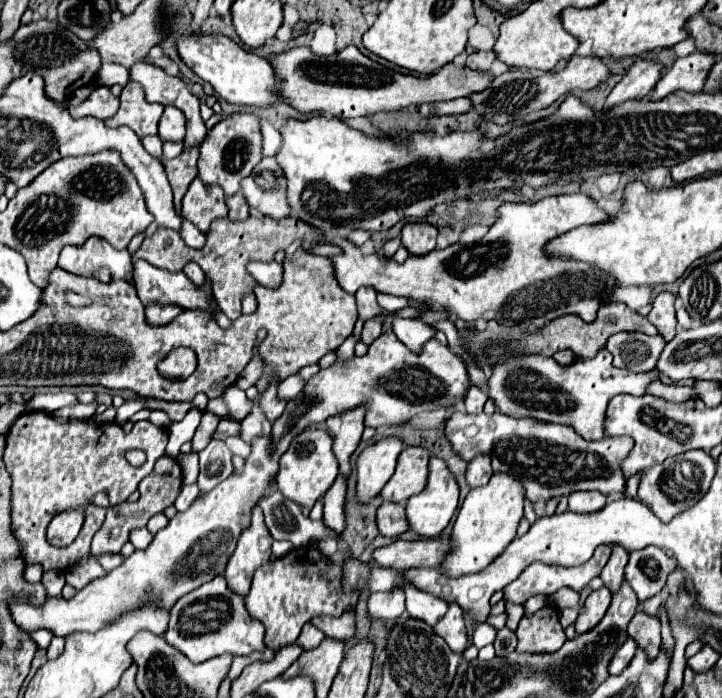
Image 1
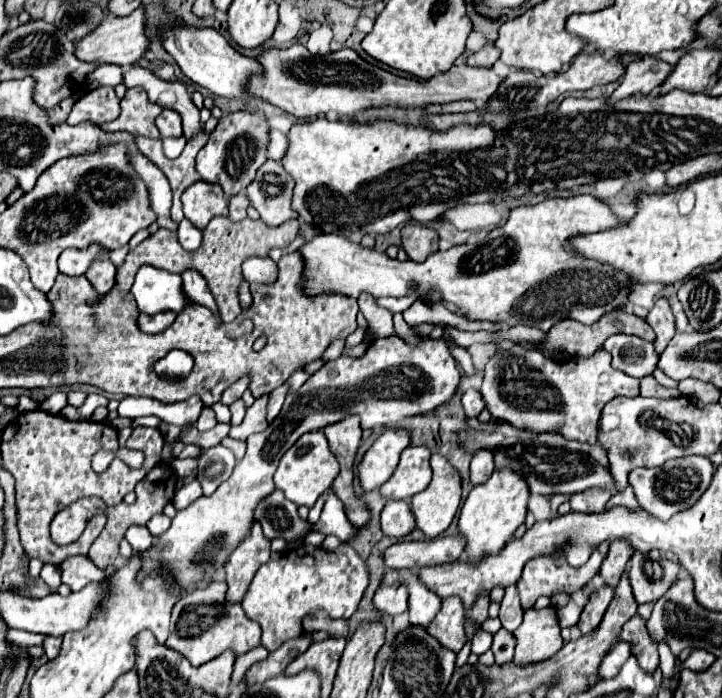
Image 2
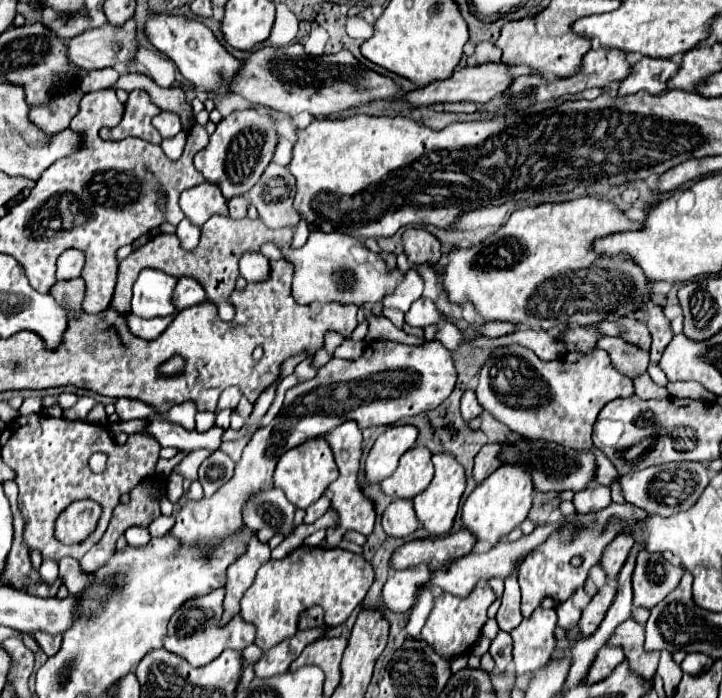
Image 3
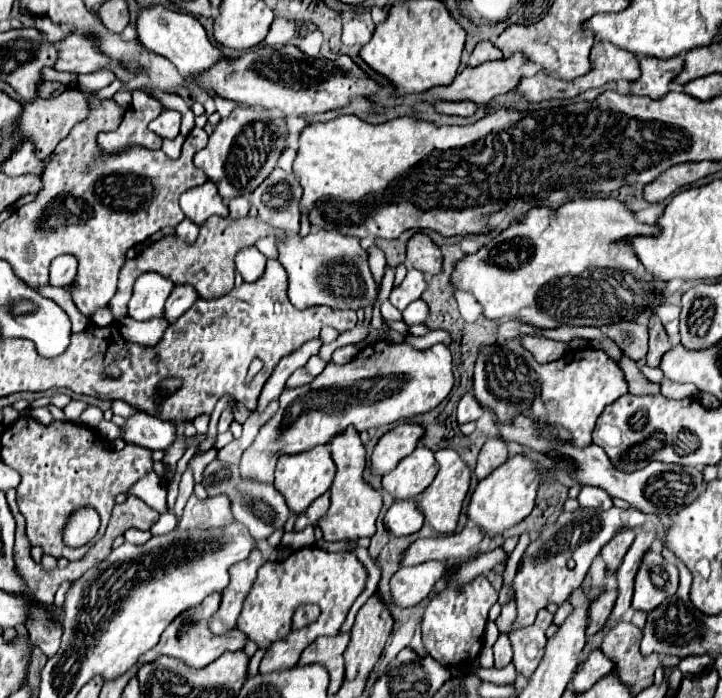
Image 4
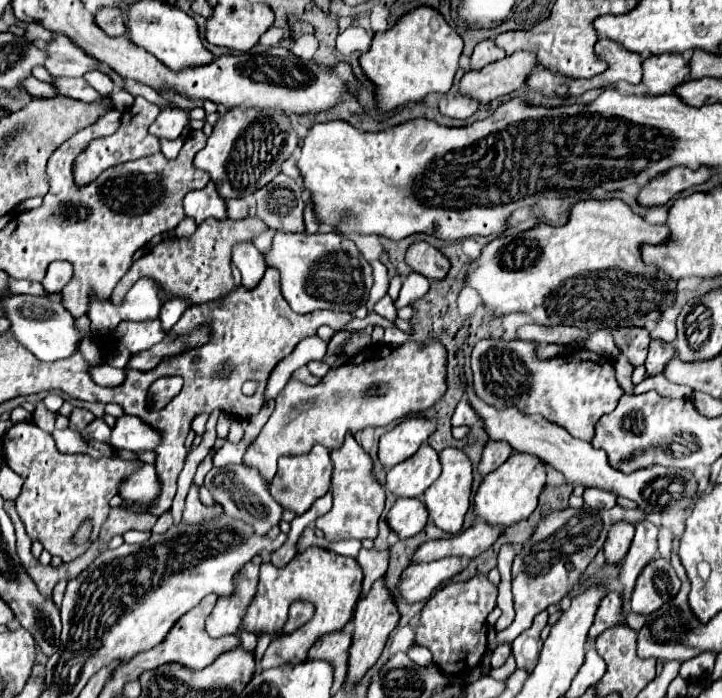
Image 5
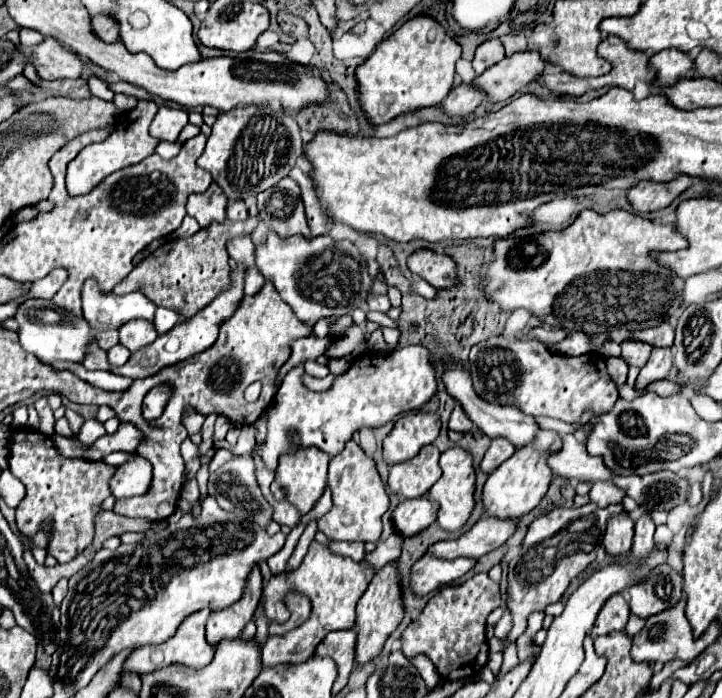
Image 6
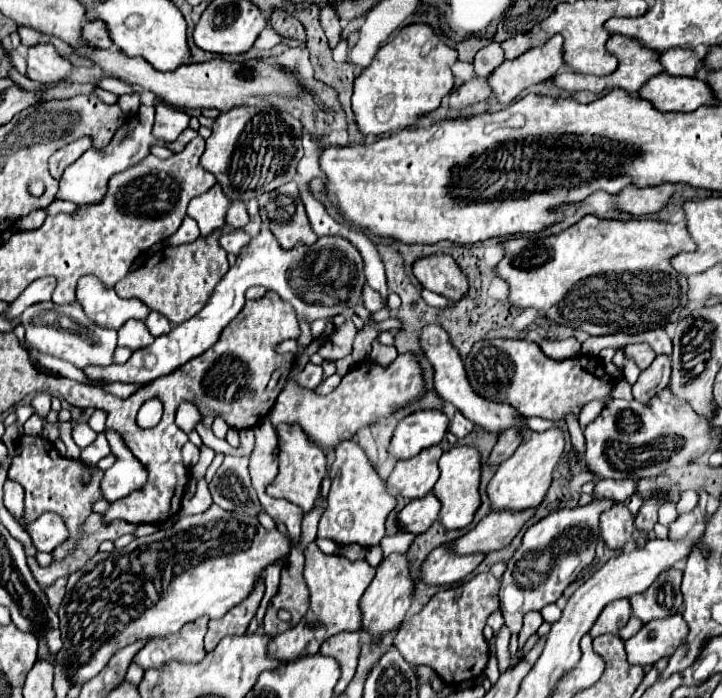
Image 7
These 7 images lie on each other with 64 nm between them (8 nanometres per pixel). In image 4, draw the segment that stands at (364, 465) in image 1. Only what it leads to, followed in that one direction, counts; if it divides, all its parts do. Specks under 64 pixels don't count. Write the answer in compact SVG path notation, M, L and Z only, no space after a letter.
M398 424L386 432L372 452L372 472L378 476L388 474L402 458L414 452L422 436L424 428L418 424Z

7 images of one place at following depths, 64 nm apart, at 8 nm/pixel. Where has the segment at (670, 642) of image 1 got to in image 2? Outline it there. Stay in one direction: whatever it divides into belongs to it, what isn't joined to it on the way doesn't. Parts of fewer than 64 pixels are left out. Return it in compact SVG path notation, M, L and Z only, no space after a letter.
M662 642L660 646L658 646L658 650L660 650L660 672L662 672L662 676L664 678L676 678L676 658L674 658L674 654L670 652L670 648L668 648L668 644L666 642Z

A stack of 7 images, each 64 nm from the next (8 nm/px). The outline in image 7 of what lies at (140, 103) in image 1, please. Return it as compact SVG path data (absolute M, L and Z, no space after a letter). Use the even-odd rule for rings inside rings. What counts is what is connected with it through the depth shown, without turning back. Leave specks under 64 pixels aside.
M140 106L140 112L134 116L134 120L128 122L130 136L118 140L118 132L116 132L114 140L112 140L106 148L102 148L102 150L96 150L96 148L86 150L72 166L66 168L66 172L64 172L64 176L62 176L62 180L60 180L60 190L58 190L58 194L56 194L56 198L54 198L54 200L59 201L50 203L44 209L45 212L32 212L30 216L18 220L18 224L16 224L18 230L40 228L40 224L44 224L44 220L46 220L46 213L48 215L56 215L60 212L72 214L77 209L77 205L75 204L78 204L78 206L98 204L98 200L102 200L107 191L108 178L110 178L112 174L116 174L116 172L128 168L128 162L130 162L130 164L136 164L136 162L140 162L142 158L148 156L150 154L150 146L160 144L160 146L166 146L168 150L172 150L174 154L178 154L178 150L184 150L184 146L186 146L192 138L198 136L196 130L186 128L186 130L180 134L180 138L178 138L176 142L170 142L170 144L168 144L168 142L156 140L156 138L152 136L152 124L154 124L154 106ZM63 200L70 200L70 202ZM72 202L74 202L74 204Z

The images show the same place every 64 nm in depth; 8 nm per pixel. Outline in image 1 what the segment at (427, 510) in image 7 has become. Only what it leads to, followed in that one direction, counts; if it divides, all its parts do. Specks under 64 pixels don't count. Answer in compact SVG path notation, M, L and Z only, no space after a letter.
M384 502L378 508L378 530L382 536L394 538L400 536L402 532L408 530L408 518L406 518L406 504L392 504L392 502Z

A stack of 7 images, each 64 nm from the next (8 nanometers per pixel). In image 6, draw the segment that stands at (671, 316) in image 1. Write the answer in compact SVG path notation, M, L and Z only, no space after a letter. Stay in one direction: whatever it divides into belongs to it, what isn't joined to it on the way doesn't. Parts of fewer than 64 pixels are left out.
M654 348L648 364L640 370L636 378L636 390L644 390L648 384L666 380L672 368L672 350L670 348Z

